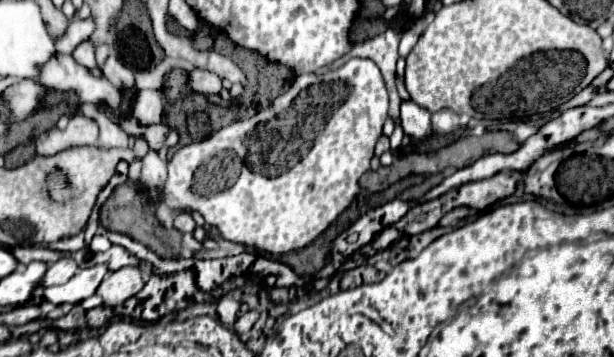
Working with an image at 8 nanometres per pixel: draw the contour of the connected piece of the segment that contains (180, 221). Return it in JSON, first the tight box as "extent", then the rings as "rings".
{"extent":[174,212,196,234],"rings":[[[182,212],[180,216],[176,216],[174,226],[176,226],[180,232],[188,232],[188,234],[192,234],[192,232],[194,232],[194,228],[196,228],[196,222],[192,220],[192,216],[190,216],[190,214]]]}

